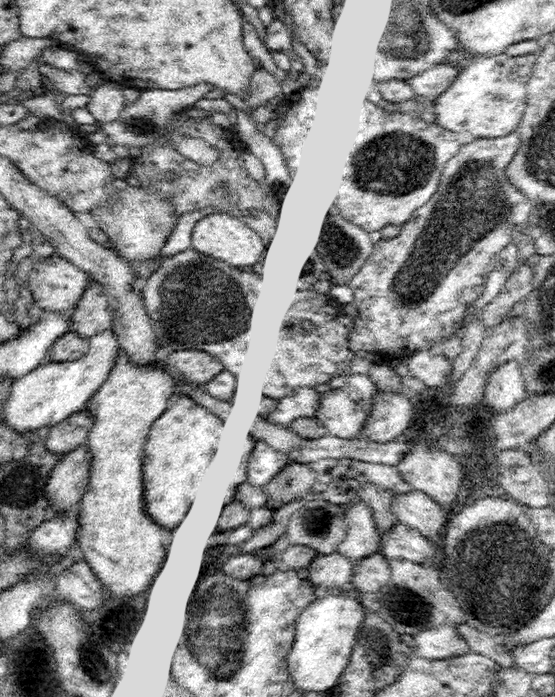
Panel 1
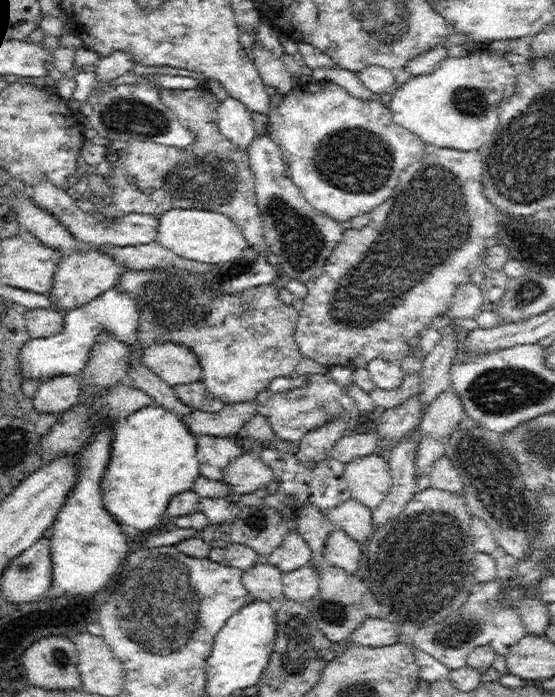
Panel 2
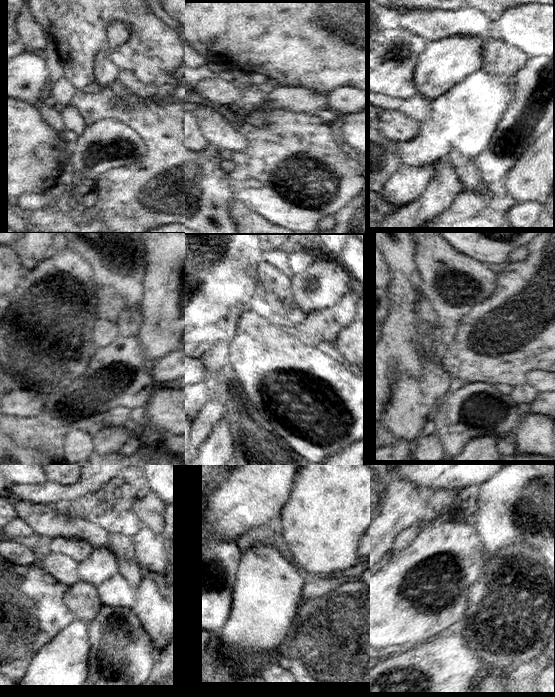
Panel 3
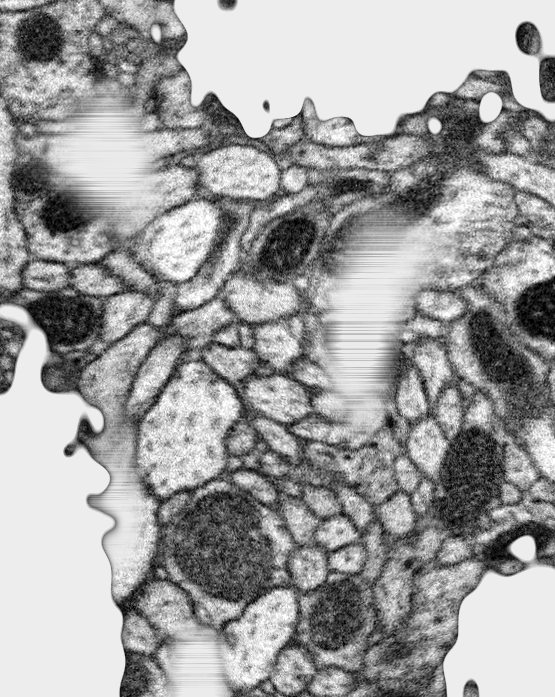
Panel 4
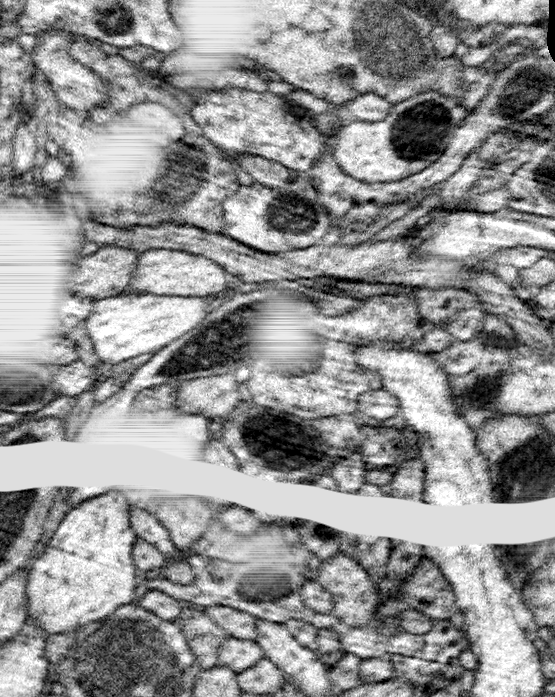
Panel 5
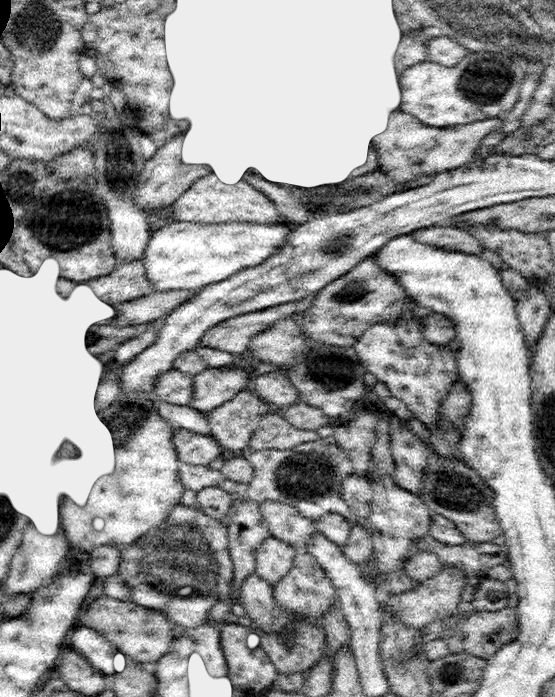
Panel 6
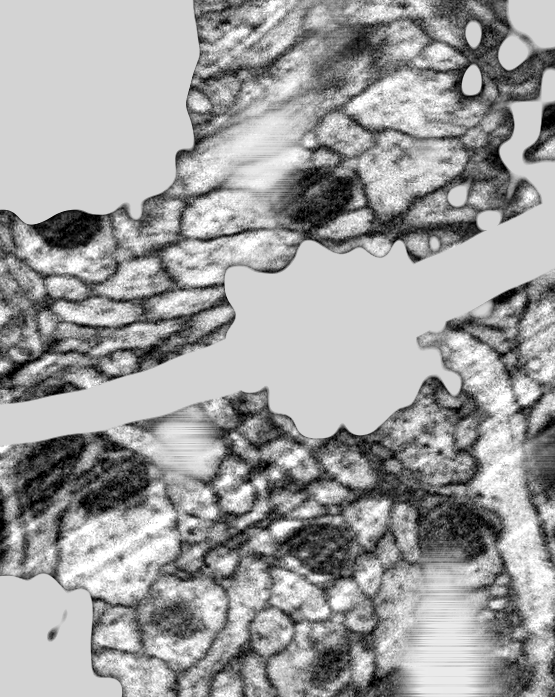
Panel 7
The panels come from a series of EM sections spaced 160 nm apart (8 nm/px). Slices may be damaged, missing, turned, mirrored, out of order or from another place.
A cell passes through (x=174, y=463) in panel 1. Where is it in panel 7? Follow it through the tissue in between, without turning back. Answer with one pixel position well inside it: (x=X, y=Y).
(x=122, y=527)

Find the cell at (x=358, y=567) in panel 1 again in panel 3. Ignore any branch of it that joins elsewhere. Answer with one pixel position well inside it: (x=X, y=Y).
(x=117, y=591)

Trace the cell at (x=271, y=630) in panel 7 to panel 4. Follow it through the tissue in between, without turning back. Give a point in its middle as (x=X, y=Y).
(x=334, y=533)

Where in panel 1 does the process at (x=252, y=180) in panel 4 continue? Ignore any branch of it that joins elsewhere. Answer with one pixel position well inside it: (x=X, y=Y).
(x=231, y=239)

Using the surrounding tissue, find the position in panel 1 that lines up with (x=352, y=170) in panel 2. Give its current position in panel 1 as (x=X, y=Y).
(x=387, y=179)

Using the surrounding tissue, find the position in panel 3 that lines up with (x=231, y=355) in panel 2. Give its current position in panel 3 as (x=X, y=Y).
(x=396, y=383)

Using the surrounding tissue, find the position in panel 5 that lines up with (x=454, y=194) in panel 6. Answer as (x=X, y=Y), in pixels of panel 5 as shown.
(x=384, y=266)

